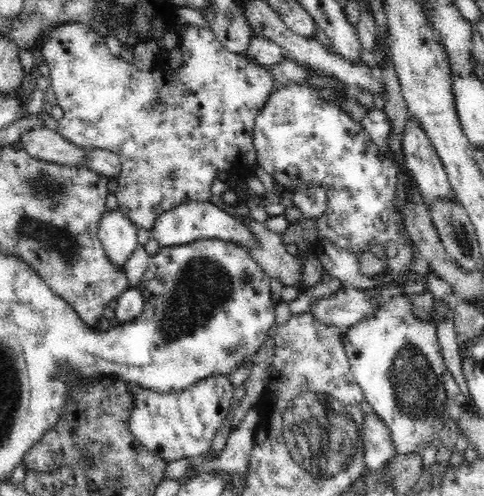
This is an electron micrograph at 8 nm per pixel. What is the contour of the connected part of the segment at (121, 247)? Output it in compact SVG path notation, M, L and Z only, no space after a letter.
M107 210L98 223L98 236L108 259L122 268L136 249L138 228L127 220L126 214L115 210Z

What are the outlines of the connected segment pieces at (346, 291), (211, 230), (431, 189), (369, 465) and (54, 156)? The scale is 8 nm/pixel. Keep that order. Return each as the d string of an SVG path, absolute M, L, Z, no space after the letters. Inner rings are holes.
M342 287L337 292L320 298L310 305L310 312L318 322L337 326L343 333L350 326L364 321L366 317L373 317L377 304L369 292L352 287Z
M211 201L178 205L170 212L162 213L160 218L153 224L151 231L153 238L158 240L160 247L214 239L236 244L236 246L239 246L240 249L244 250L249 255L252 255L253 251L263 248L260 238L257 238L256 234L253 234L253 231L250 230L245 223L242 223L238 217L228 215L224 209L220 209L218 206L211 203Z
M412 116L404 128L402 155L404 166L412 173L422 193L422 199L428 210L438 197L455 198L451 189L444 165L441 163L436 149L432 146L424 128L412 123Z
M367 414L362 423L366 471L377 471L396 455L389 426L377 414Z
M38 126L20 136L22 148L38 160L86 166L86 149L64 140L57 130Z

